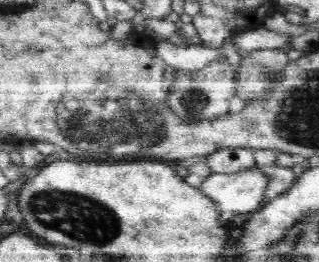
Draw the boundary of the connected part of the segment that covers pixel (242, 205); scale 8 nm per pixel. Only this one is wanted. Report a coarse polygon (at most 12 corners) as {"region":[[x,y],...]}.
{"region":[[260,167],[212,173],[198,188],[227,211],[254,211],[270,179]]}

